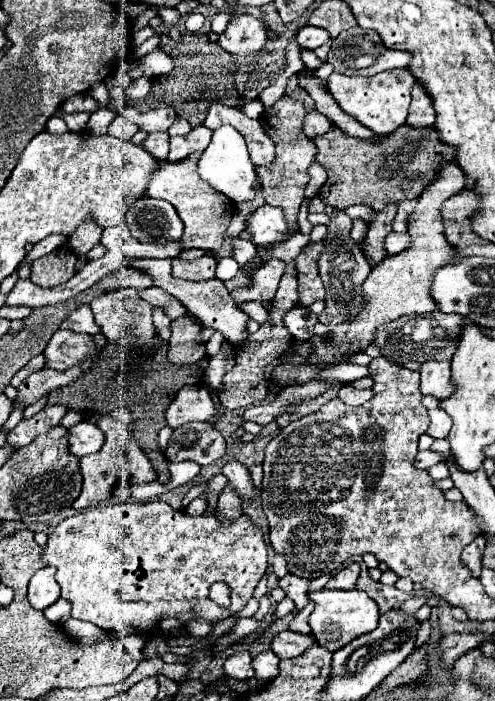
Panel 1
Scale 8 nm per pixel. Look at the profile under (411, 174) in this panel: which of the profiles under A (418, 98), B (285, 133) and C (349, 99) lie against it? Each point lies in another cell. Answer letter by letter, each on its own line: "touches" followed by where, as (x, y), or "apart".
A: touches (417, 127)
B: touches (315, 147)
C: touches (392, 131)

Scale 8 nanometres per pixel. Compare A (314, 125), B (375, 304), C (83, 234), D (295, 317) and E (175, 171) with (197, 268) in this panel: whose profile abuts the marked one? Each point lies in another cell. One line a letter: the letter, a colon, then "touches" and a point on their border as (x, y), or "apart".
A: apart
B: apart
C: apart
D: apart
E: touches (212, 256)

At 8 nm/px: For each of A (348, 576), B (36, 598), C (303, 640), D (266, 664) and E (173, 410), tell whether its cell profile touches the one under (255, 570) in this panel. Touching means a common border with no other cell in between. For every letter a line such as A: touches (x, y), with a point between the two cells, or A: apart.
A: apart
B: touches (55, 578)
C: apart
D: apart
E: apart

